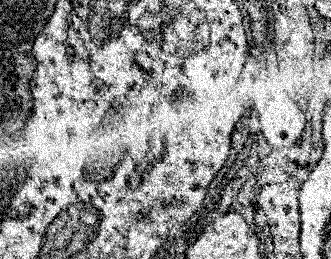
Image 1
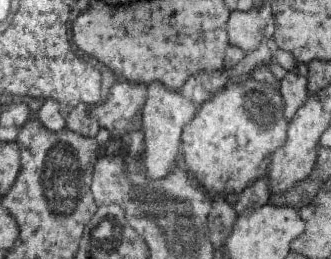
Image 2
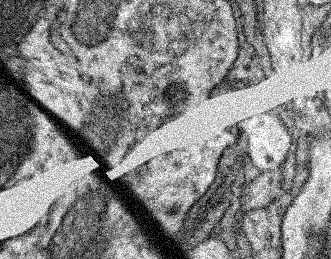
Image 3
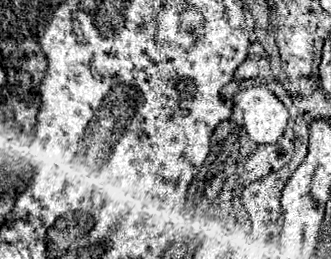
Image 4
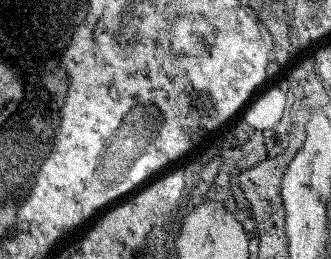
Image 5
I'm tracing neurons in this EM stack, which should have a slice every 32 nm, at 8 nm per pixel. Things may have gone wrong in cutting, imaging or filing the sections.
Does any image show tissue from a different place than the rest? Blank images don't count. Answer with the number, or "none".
2

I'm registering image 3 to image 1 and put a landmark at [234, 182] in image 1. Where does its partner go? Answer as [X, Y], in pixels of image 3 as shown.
[218, 206]

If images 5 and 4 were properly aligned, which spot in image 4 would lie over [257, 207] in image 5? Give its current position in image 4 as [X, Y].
[257, 218]

